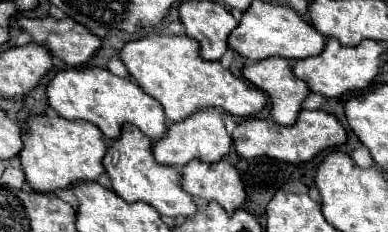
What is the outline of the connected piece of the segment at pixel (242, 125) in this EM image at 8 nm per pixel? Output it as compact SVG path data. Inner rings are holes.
M300 111L294 125L276 125L270 119L256 119L256 117L242 119L236 125L232 139L236 153L244 159L270 157L270 159L282 159L286 163L304 163L316 157L324 149L342 145L346 141L346 133L344 127L338 123L338 119L326 111Z

